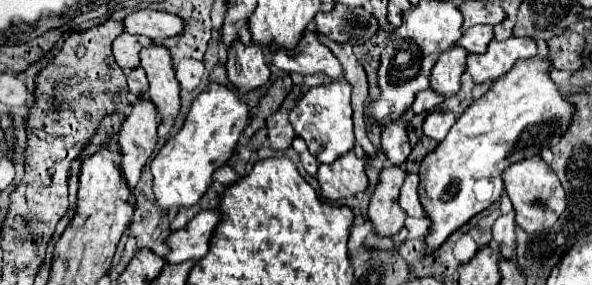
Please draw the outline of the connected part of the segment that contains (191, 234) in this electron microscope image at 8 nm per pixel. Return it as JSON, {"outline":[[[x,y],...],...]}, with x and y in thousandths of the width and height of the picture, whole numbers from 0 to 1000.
{"outline":[[[368,730],[341,737],[307,807],[291,814],[284,828],[287,891],[280,898],[280,919],[304,926],[311,912],[345,905],[355,870],[358,821],[372,772],[375,772],[375,744]]]}

